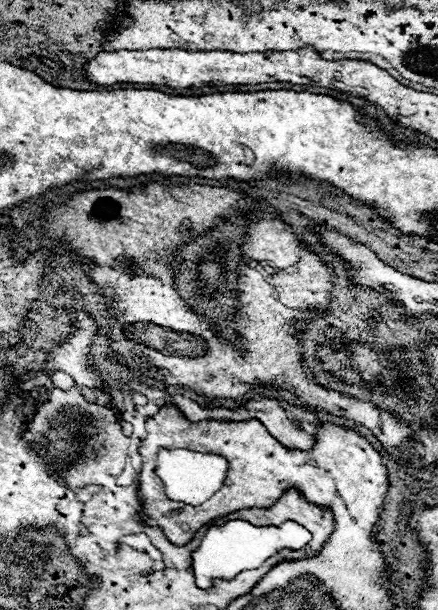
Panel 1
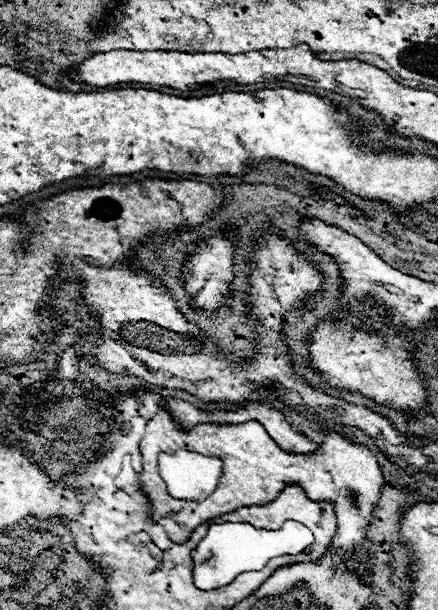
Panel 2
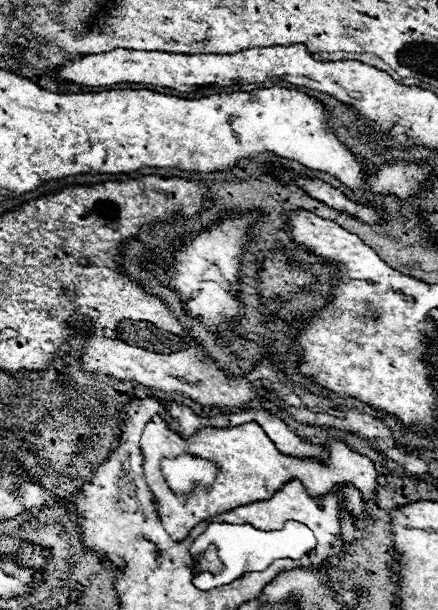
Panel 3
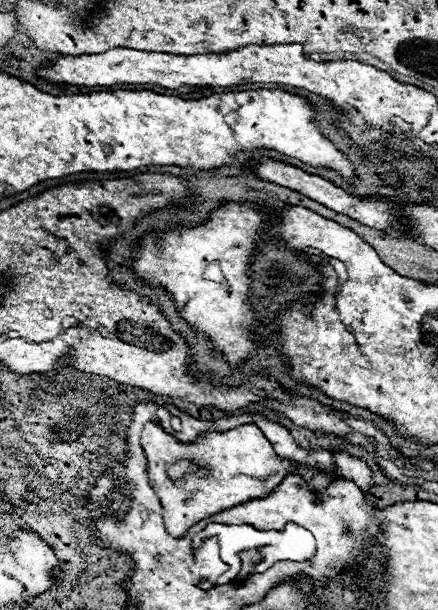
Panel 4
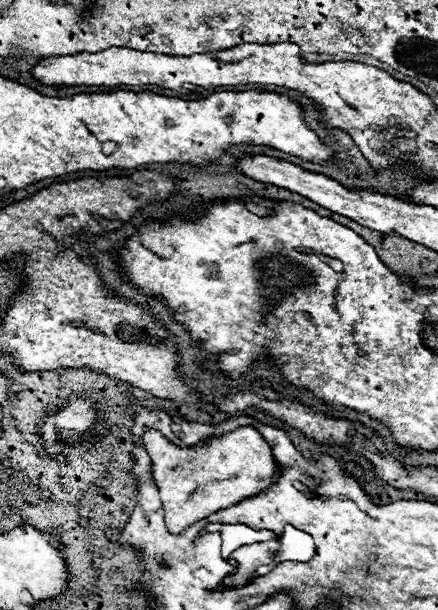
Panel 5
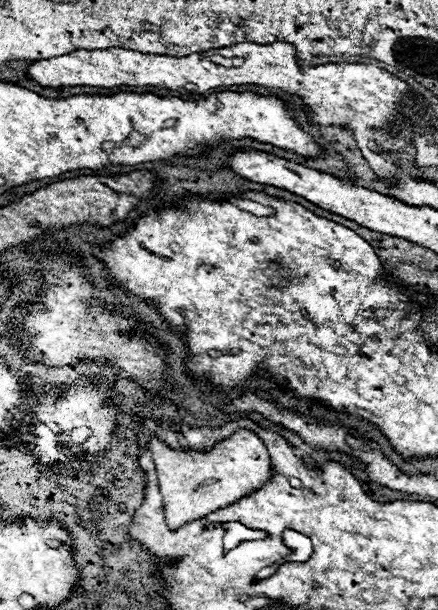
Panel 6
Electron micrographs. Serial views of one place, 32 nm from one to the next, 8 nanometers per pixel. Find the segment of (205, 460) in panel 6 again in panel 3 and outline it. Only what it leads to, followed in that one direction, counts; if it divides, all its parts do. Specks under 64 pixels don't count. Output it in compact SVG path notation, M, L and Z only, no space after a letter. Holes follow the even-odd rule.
M156 414L148 424L140 440L142 454L144 454L144 478L146 484L156 500L158 516L162 524L200 524L220 512L228 512L238 508L240 504L252 504L256 500L270 500L284 482L298 478L310 496L328 496L336 490L338 484L352 484L360 490L364 510L370 508L370 502L376 498L378 486L378 470L372 458L352 450L342 440L328 440L324 450L328 452L328 460L322 462L318 458L294 458L278 452L274 442L266 436L266 432L256 422L246 422L232 428L200 428L190 438L178 436L170 430L168 422ZM180 452L196 454L208 460L216 460L220 470L216 476L216 484L210 492L200 490L196 496L176 496L168 488L166 480L160 474L160 458L162 456L178 456Z

